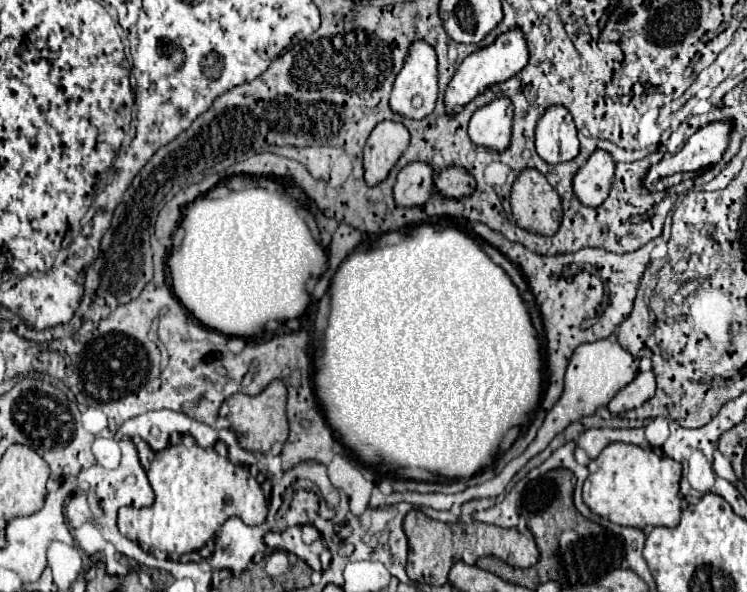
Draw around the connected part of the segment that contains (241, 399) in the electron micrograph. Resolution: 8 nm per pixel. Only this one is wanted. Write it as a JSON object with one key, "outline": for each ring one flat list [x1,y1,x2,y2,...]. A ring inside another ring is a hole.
{"outline":[[273,380,261,394,247,396,247,394,233,394,229,400,229,422,231,428,237,434,237,442,241,448,249,452,269,452,275,442,287,440,287,416,285,416,285,404,287,404,287,386,281,380]]}

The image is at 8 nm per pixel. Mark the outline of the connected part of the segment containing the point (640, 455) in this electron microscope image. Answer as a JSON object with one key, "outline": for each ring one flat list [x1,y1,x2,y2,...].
{"outline":[[609,444,597,462,597,472,589,474,583,484,583,500,593,514,611,520,619,526,667,526,673,528,681,516,681,464,669,456,657,456,653,450,643,450,633,444]]}

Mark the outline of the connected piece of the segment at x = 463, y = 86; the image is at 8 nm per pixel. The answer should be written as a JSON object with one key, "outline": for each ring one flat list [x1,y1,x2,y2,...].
{"outline":[[517,28,501,34,491,46,485,46,485,48,473,52,473,54,469,54,459,64,455,76,447,84,447,90,445,90,445,112,449,116,459,114,477,94,483,94,489,86,501,84,501,82,513,78,517,72,521,72,525,68,527,60,529,60,529,50,527,50,527,44,525,44,525,38,523,38,521,30,517,30]]}

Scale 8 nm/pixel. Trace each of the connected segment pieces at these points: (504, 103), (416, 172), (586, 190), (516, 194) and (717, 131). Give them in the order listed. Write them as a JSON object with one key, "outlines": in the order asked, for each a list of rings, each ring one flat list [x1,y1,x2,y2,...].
{"outlines":[[[497,98,491,104,479,108,469,122,469,138,475,146,491,152,509,148,511,142,513,104,507,98]],[[411,162,397,174,393,190,397,206,423,206,433,192,433,168,423,162]],[[595,150,573,178,573,190,583,206,597,208,609,196,615,176,615,162,605,150]],[[529,168,515,180,511,208,517,226,523,230,553,236,561,226,561,198,539,170]],[[721,120,721,122,709,122,705,124,703,128,699,128,687,142,685,146,673,154,671,158,663,158,659,164,651,166,647,176,645,176,645,188,651,190,651,192,657,192,657,190,665,190,669,186,675,186,683,180,689,180,689,178,695,178,695,176,701,176,707,168,715,166,721,158,723,158,723,152,729,144,729,134,731,134,731,122,729,120]]]}

